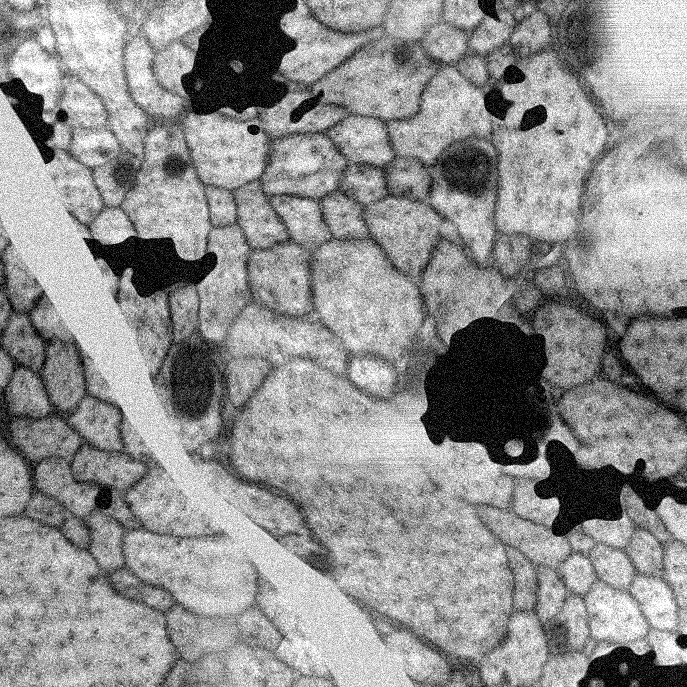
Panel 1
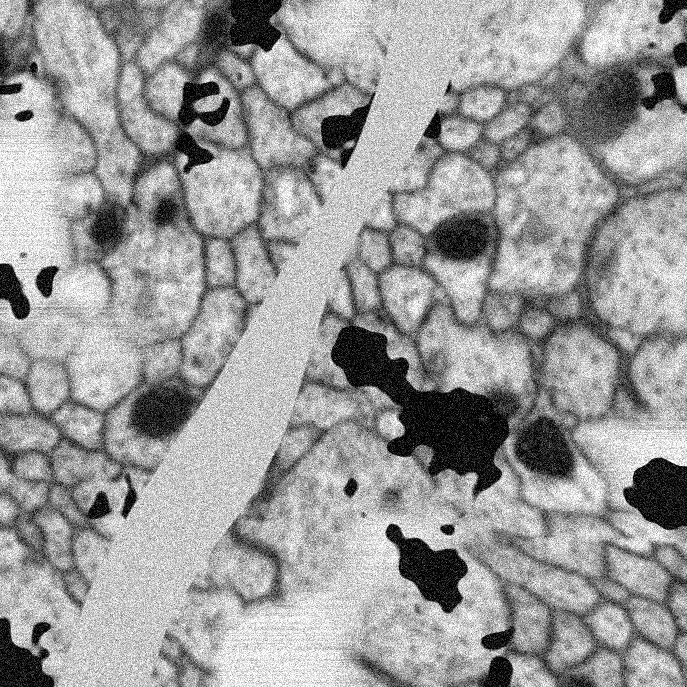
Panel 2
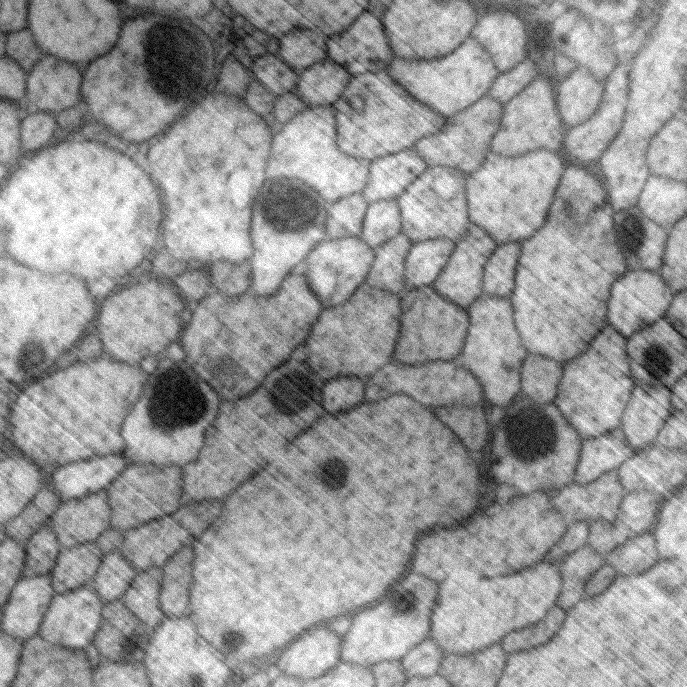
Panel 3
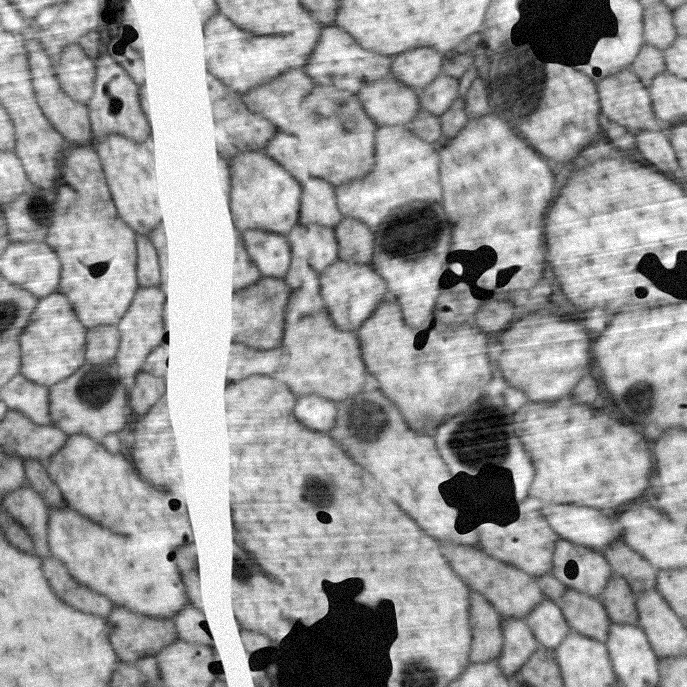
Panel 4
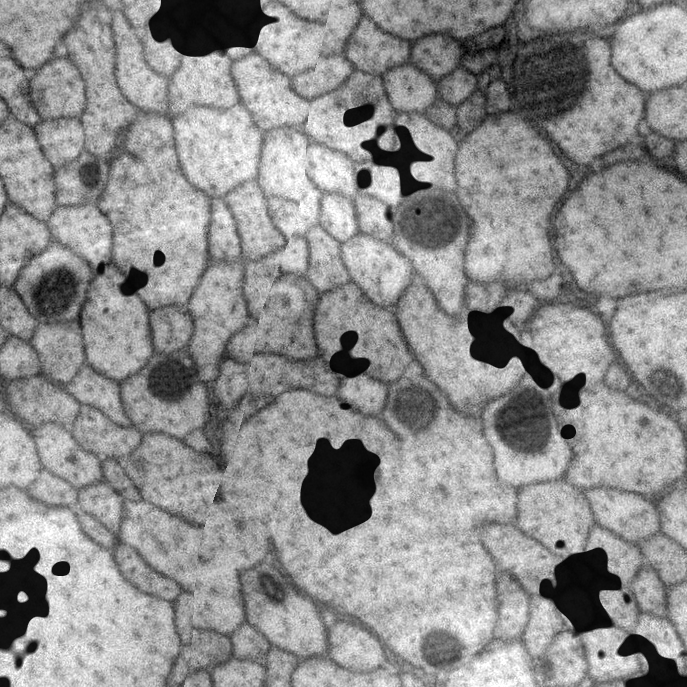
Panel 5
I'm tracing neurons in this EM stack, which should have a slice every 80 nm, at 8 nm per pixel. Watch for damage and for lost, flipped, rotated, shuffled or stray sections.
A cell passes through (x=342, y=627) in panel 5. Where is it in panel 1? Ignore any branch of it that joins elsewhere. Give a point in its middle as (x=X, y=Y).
(x=408, y=657)

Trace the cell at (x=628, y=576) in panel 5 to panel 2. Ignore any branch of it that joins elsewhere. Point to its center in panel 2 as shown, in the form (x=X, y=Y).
(x=640, y=576)

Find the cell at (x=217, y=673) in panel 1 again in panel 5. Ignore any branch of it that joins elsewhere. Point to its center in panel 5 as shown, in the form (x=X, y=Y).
(x=198, y=686)

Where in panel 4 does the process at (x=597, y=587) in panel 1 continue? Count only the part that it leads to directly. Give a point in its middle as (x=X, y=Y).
(x=583, y=668)

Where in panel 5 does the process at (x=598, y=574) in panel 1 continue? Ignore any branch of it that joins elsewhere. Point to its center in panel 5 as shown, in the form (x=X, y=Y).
(x=612, y=603)

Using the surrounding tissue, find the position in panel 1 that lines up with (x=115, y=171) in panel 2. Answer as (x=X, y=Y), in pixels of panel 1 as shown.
(x=129, y=129)

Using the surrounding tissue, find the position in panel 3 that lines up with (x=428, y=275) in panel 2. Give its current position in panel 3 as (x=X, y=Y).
(x=319, y=246)

